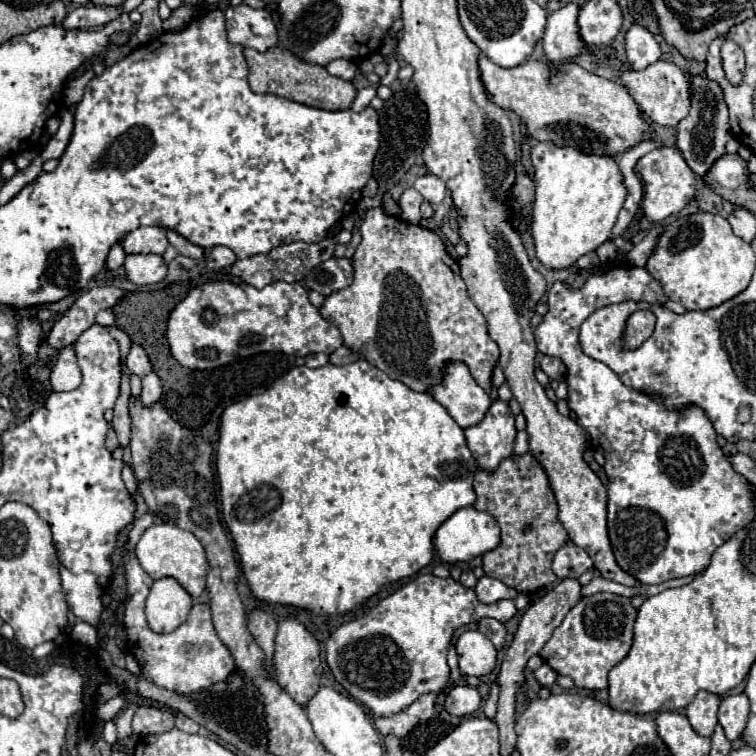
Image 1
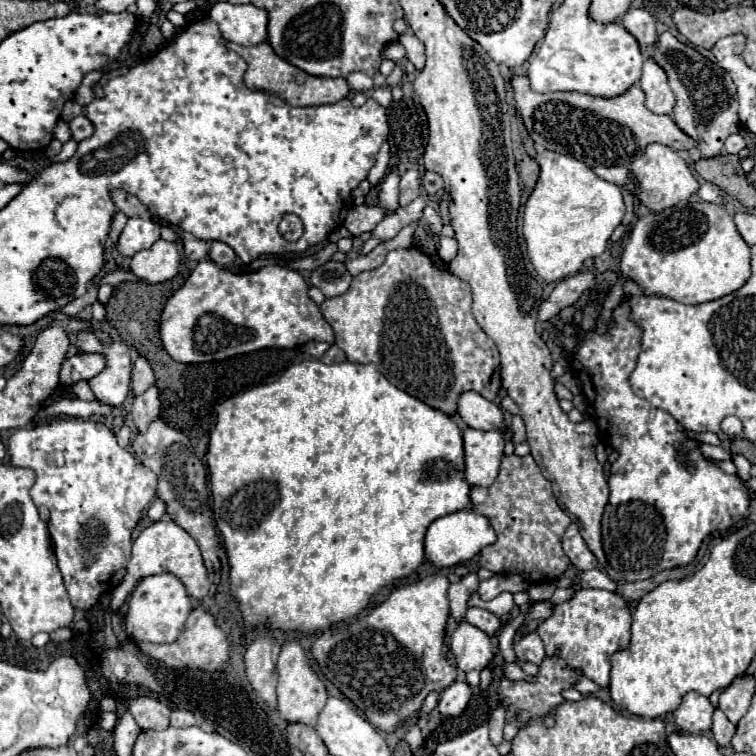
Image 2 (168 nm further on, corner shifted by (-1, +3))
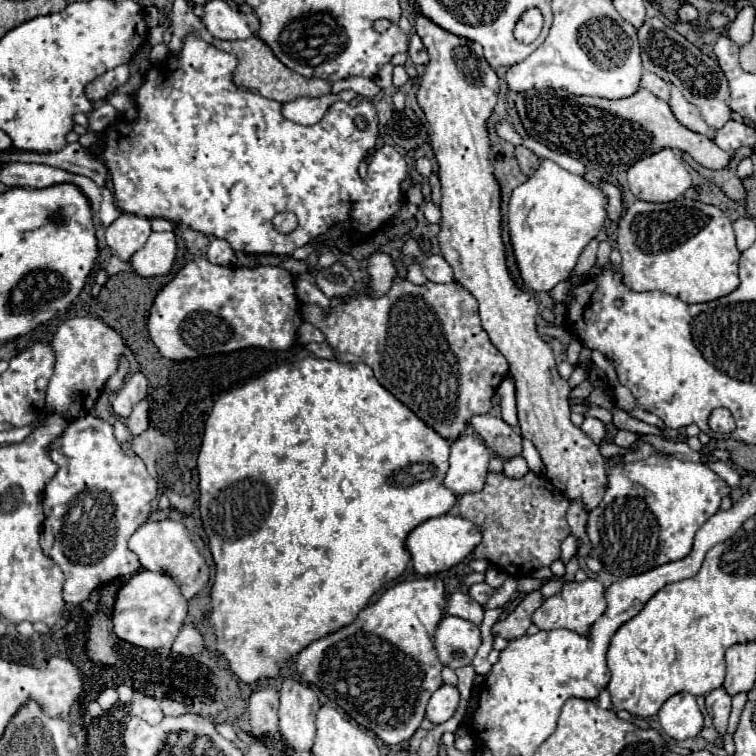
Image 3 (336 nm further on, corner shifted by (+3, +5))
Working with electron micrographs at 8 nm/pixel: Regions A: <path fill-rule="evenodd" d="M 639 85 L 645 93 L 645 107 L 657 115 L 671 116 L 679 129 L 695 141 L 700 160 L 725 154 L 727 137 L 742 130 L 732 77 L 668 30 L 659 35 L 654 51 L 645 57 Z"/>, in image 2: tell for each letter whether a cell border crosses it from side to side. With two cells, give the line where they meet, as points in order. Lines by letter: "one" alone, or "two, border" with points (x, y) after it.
A: two, border (651, 53), (652, 58), (667, 76), (667, 81), (675, 97), (675, 105), (671, 115)

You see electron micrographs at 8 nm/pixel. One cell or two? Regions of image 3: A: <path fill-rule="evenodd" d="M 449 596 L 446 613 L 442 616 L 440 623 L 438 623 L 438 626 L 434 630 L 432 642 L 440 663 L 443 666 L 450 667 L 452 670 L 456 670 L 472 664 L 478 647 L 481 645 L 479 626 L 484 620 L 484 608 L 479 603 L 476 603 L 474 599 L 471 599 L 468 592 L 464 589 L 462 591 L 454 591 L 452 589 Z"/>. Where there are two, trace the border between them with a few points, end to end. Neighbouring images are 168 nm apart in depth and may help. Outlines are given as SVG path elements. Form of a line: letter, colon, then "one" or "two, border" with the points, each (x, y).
A: two, border (445, 614), (466, 618), (478, 626)

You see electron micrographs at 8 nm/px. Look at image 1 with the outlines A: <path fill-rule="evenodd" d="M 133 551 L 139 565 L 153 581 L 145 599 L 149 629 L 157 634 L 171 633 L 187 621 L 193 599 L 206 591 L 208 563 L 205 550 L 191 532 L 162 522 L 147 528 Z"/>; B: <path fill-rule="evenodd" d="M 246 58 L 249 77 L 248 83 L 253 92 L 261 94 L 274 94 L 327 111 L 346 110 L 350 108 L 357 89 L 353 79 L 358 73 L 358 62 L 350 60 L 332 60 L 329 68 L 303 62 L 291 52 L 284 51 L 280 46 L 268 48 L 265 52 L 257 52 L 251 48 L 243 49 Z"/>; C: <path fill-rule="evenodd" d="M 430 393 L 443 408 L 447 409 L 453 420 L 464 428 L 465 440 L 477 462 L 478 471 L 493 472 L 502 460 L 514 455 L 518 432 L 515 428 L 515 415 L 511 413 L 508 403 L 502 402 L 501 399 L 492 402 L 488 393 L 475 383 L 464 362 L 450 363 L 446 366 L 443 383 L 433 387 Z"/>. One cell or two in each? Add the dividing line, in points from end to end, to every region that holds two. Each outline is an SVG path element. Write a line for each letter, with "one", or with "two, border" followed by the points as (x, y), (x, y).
A: two, border (153, 581), (159, 577), (172, 577), (192, 599)
B: two, border (329, 68), (328, 70), (332, 75), (352, 81)
C: two, border (492, 402), (481, 421), (464, 429)

